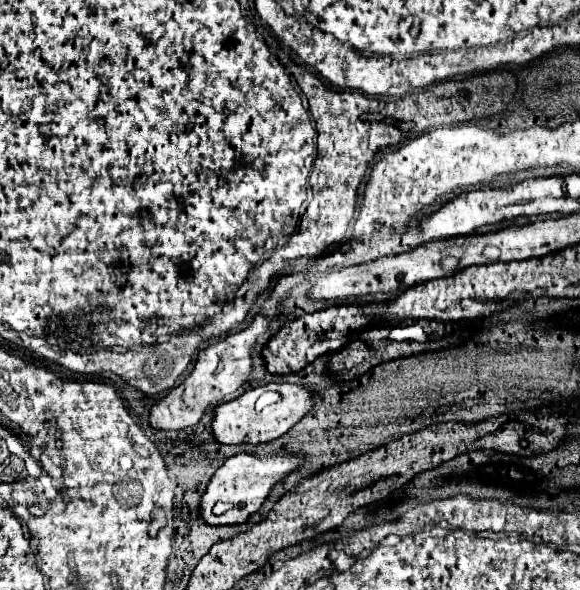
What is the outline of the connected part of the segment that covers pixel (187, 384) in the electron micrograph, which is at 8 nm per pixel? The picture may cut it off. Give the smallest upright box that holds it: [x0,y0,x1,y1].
[150,335,252,431]

